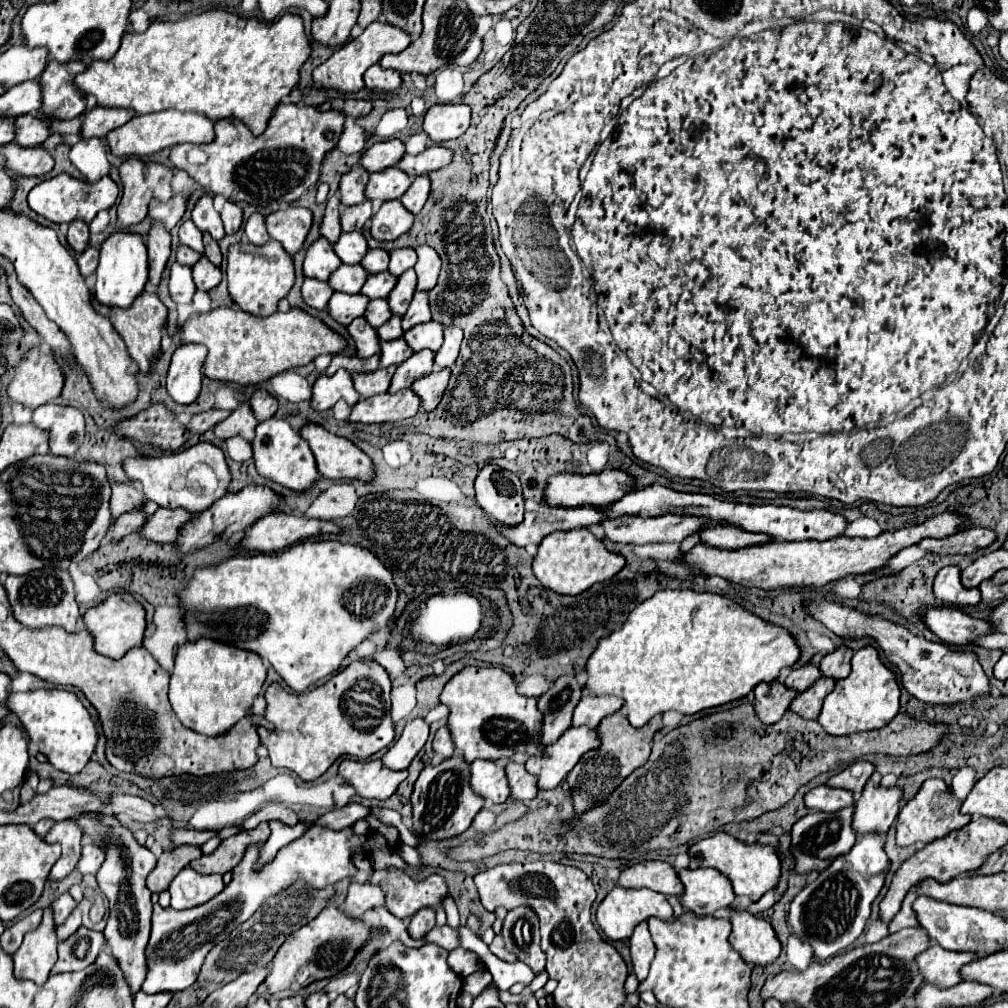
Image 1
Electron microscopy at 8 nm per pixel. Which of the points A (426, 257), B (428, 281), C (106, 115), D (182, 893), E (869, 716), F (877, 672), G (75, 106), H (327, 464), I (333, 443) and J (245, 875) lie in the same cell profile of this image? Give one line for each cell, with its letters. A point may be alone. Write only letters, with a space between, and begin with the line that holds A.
A B
C
D
E F
G
H I
J

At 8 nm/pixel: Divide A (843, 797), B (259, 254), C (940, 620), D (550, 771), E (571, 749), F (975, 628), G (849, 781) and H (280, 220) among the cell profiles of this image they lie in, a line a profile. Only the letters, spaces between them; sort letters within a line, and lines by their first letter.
A
B
C F
D E
G
H

